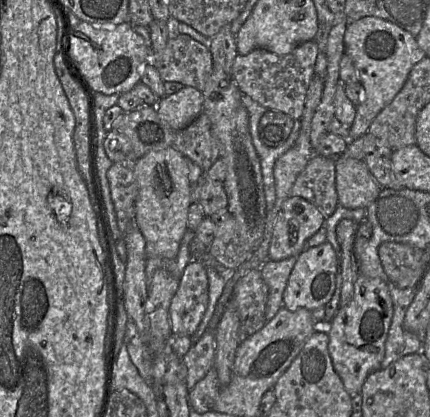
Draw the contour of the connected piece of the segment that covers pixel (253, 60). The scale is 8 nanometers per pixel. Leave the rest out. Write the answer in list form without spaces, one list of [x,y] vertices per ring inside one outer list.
[[[314,40],[299,45],[287,55],[277,55],[263,48],[256,48],[246,55],[236,56],[232,67],[232,78],[241,94],[250,96],[268,109],[281,111],[294,120],[300,120],[307,91],[315,75],[314,66],[318,52]]]

